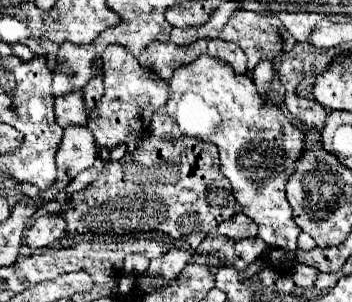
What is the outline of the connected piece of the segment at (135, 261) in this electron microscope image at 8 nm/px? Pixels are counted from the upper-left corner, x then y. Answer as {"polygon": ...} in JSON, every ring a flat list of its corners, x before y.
{"polygon":[[128,254,124,260,124,274,140,276,148,268,148,258,142,254]]}

